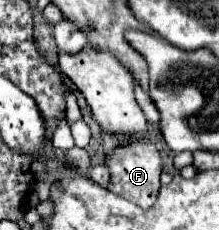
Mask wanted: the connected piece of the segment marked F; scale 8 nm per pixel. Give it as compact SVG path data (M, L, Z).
M132 142L126 146L116 146L106 154L106 166L110 168L110 184L108 190L136 202L140 208L150 208L160 190L160 174L162 174L162 158L158 148L152 142Z

